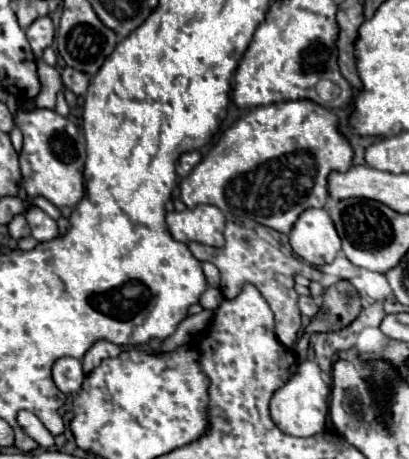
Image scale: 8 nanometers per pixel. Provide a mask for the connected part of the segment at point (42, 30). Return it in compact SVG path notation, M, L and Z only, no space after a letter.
M40 17L36 19L28 29L26 29L26 37L28 37L28 43L36 55L36 59L42 57L44 49L52 45L54 41L54 25L50 21L50 17Z

